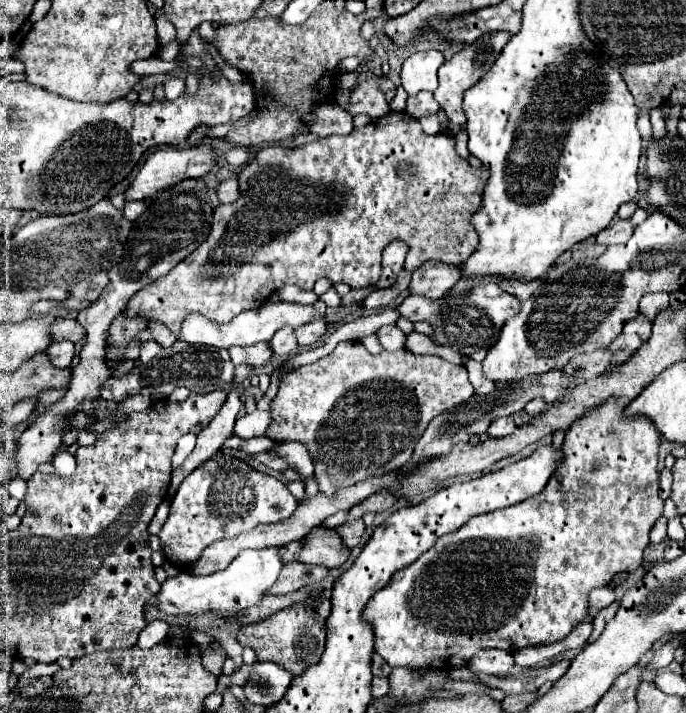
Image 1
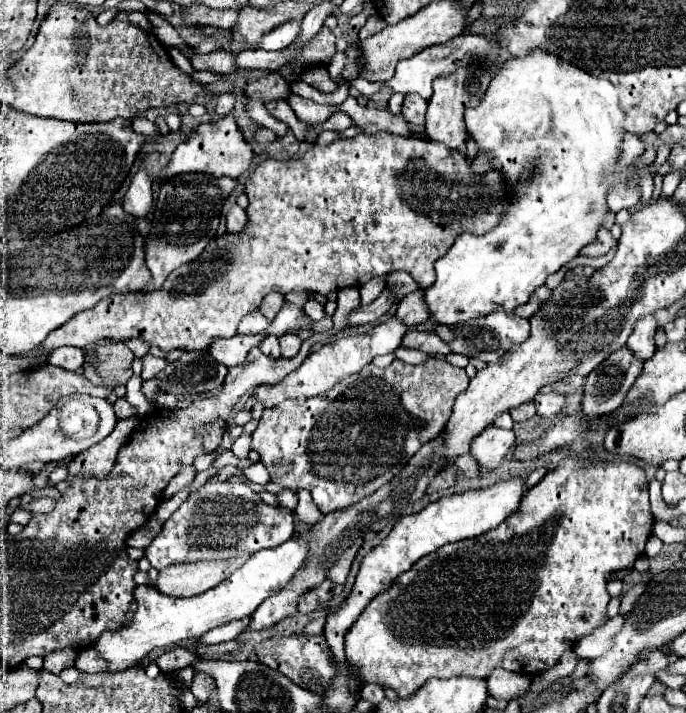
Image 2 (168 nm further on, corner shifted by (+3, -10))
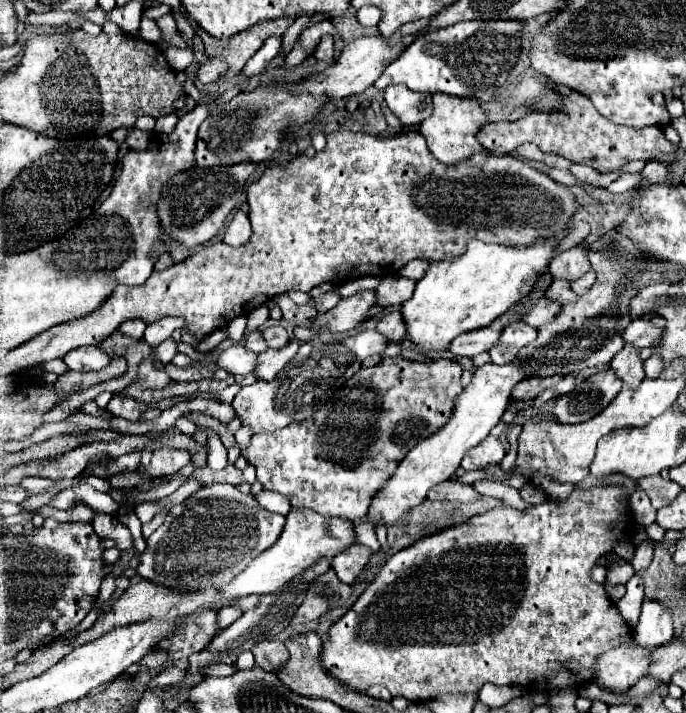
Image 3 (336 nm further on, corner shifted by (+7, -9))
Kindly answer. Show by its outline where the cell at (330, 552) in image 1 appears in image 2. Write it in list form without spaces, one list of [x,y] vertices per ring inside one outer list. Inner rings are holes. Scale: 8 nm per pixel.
[[[356,539],[356,543],[352,543],[352,545],[340,555],[340,559],[328,569],[326,579],[330,579],[330,581],[342,585],[342,583],[346,581],[346,575],[348,575],[348,571],[350,571],[350,567],[352,567],[352,561],[354,561],[354,557],[356,557],[360,545],[362,545],[362,539]]]

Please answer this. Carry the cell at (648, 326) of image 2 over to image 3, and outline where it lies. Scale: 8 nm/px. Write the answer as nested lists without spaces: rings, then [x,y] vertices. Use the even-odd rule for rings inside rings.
[[[624,346],[616,356],[614,362],[610,362],[610,368],[614,370],[616,378],[620,378],[626,386],[630,386],[632,390],[640,386],[642,378],[644,378],[644,368],[642,368],[642,360],[640,360],[640,350],[636,350],[634,346]]]

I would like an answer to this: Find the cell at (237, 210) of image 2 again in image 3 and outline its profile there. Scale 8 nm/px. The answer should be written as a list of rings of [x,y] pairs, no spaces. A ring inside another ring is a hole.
[[[238,210],[238,212],[234,214],[234,218],[232,218],[232,222],[230,222],[228,228],[226,228],[224,244],[232,246],[232,248],[238,248],[238,246],[248,244],[250,236],[252,236],[250,220],[248,220],[248,216],[246,216],[242,210]]]

